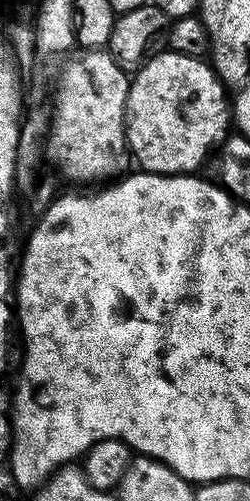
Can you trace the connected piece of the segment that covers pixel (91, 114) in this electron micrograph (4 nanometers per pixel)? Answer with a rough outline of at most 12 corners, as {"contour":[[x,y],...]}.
{"contour":[[106,50],[58,76],[45,155],[75,185],[131,167],[131,77]]}

